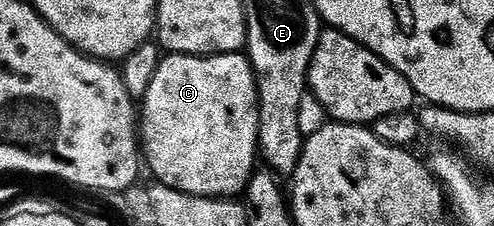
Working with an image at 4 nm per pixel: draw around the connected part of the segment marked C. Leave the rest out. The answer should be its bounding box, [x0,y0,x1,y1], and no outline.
[141,69,259,199]

